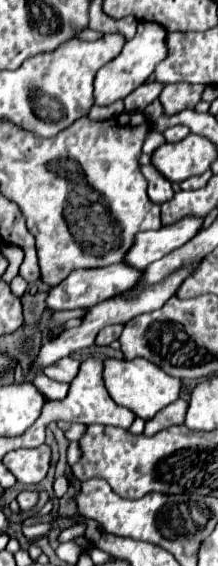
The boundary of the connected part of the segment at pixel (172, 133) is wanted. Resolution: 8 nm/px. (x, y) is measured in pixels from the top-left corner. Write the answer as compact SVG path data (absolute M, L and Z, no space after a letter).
M176 125L176 127L166 129L166 131L164 131L164 137L166 137L166 141L174 143L174 141L182 141L188 133L190 133L190 129L188 129L186 125Z

